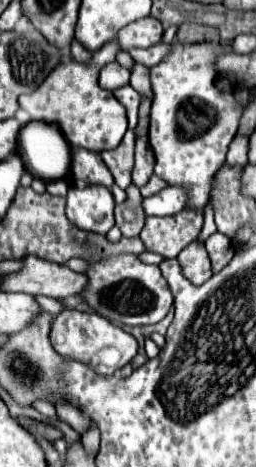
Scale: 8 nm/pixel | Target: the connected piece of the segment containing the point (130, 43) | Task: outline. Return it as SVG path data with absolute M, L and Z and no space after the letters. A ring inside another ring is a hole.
M153 17L133 21L131 25L127 25L119 31L119 43L121 43L123 51L127 51L131 47L157 45L161 41L161 37L163 37L163 27Z

